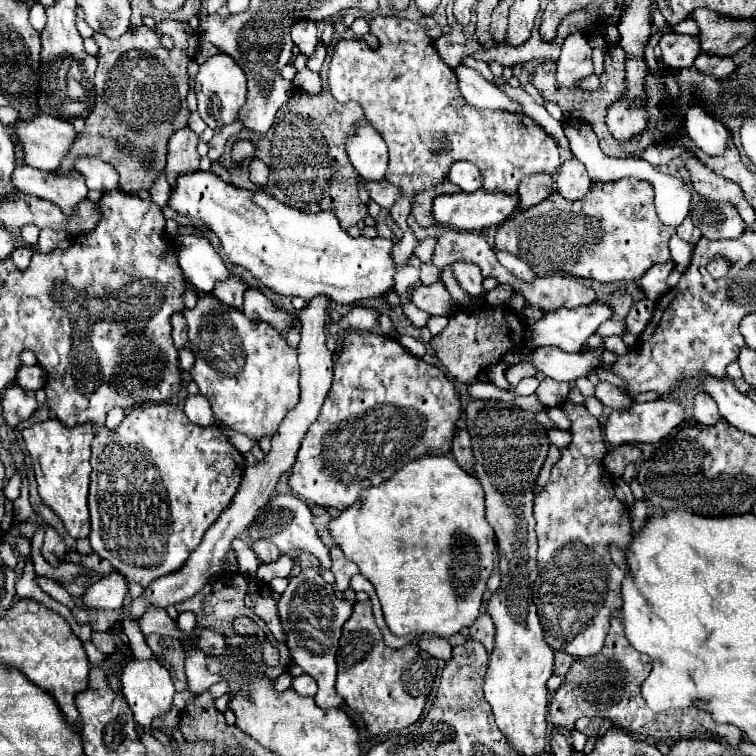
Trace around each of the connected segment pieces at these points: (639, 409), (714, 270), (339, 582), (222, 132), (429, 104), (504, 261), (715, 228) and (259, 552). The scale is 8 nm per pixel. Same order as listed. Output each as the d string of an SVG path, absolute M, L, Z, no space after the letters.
M647 401L647 403L633 403L629 409L613 411L605 423L605 439L611 445L623 443L657 443L663 439L671 429L675 429L683 421L683 407L673 401Z
M715 257L711 263L709 263L709 273L713 279L719 279L719 277L725 277L727 271L731 269L731 263L723 257Z
M337 547L331 549L331 559L333 559L333 575L335 575L335 589L345 591L349 587L349 581L353 575L359 573L355 563L351 563Z
M235 121L226 127L219 129L213 138L208 142L209 151L207 156L214 162L220 162L227 140L231 135L239 133L244 128L240 121Z
M375 17L371 19L373 35L379 37L379 47L371 49L365 41L355 39L339 39L331 51L329 59L329 91L341 101L357 101L363 107L365 117L373 123L373 127L383 135L389 145L389 167L387 181L401 187L401 195L395 205L389 209L393 221L407 233L407 217L413 209L413 199L423 189L435 187L447 179L449 167L455 161L469 161L481 169L483 187L499 189L507 193L515 193L521 179L533 173L557 173L559 163L559 147L551 135L535 123L531 117L521 113L507 111L491 111L491 109L475 109L463 101L459 93L453 69L439 57L433 47L433 39L427 37L423 27L409 19L399 17Z
M495 249L495 253L497 253L497 259L499 259L499 263L501 265L505 265L507 267L507 271L511 271L513 275L517 275L517 277L523 277L523 281L533 281L535 277L537 277L537 273L525 263L525 261L521 261L519 257L511 257L511 253L499 253L497 249Z
M701 199L693 203L691 217L705 239L737 239L745 231L745 223L735 205Z
M255 541L255 545L253 545L251 549L255 551L259 563L273 563L273 561L277 561L279 555L281 555L279 549L273 547L269 541Z

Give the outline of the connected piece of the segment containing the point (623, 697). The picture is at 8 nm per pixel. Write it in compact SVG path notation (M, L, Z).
M617 615L611 619L611 629L605 639L605 645L599 655L577 659L571 669L565 673L561 687L555 691L549 703L549 721L555 727L571 731L579 717L601 717L609 719L613 725L637 735L637 737L653 737L659 741L665 739L687 739L693 733L713 733L725 739L731 745L739 745L743 739L741 729L733 725L719 725L711 719L711 715L699 709L677 709L667 713L655 713L647 707L641 697L641 683L649 675L649 657L635 651L623 635L623 625Z

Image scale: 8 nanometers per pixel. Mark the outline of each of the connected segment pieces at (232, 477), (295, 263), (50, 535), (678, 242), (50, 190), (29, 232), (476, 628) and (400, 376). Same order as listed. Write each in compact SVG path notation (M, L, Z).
M161 403L161 405L145 405L145 407L131 409L127 413L127 417L115 429L101 427L97 431L97 435L95 435L95 439L93 439L93 445L91 445L93 473L91 473L91 487L89 487L89 511L91 511L91 535L89 535L89 541L91 541L93 551L101 559L107 559L121 575L125 575L129 583L139 583L141 587L147 587L153 579L157 579L161 575L167 575L167 573L173 573L173 571L181 569L183 563L187 561L187 557L197 549L197 545L203 539L205 531L219 519L223 509L227 509L233 495L237 493L239 483L241 483L241 475L243 475L243 463L245 463L243 455L227 441L227 437L223 435L221 429L199 427L199 425L191 423L187 419L187 415L183 413L183 409L179 409L177 405Z
M195 171L189 175L181 175L177 179L177 187L171 191L169 207L175 209L181 215L201 219L207 223L207 227L221 239L221 247L227 253L227 257L251 271L255 279L259 279L265 287L269 287L273 293L283 297L303 297L311 301L313 297L325 295L327 299L341 303L341 305L355 305L365 299L381 297L389 287L395 285L393 281L393 259L391 249L393 243L389 239L381 237L349 237L347 231L341 229L337 223L337 217L331 211L321 213L301 213L297 209L291 209L275 197L267 195L265 191L247 191L237 189L229 183L225 183L221 177L205 171Z
M45 527L45 543L41 547L41 553L47 559L47 563L51 563L53 567L57 567L59 557L63 557L67 553L61 535L53 527Z
M676 234L669 241L671 259L674 262L675 269L685 271L690 265L694 246L681 240Z
M21 165L15 169L13 185L21 193L29 193L59 205L67 215L73 213L77 203L83 201L89 191L83 181L83 175L75 169L43 173L29 165Z
M25 225L21 229L21 237L25 239L27 245L37 245L37 239L39 239L39 227L37 225Z
M481 613L477 621L471 625L471 637L487 649L487 653L493 651L493 639L495 639L495 625L487 613Z
M351 331L343 341L341 355L335 363L333 385L321 413L299 449L289 485L301 499L313 501L315 505L347 509L353 505L359 489L381 485L405 463L429 453L447 455L451 451L451 439L459 415L459 393L439 367L411 355L393 337Z

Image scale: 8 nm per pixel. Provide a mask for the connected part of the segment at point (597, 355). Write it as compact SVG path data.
M539 347L535 353L531 353L531 361L535 363L537 371L545 373L547 377L571 383L595 371L601 365L603 351L603 347L597 347L587 353L567 353L555 347Z

